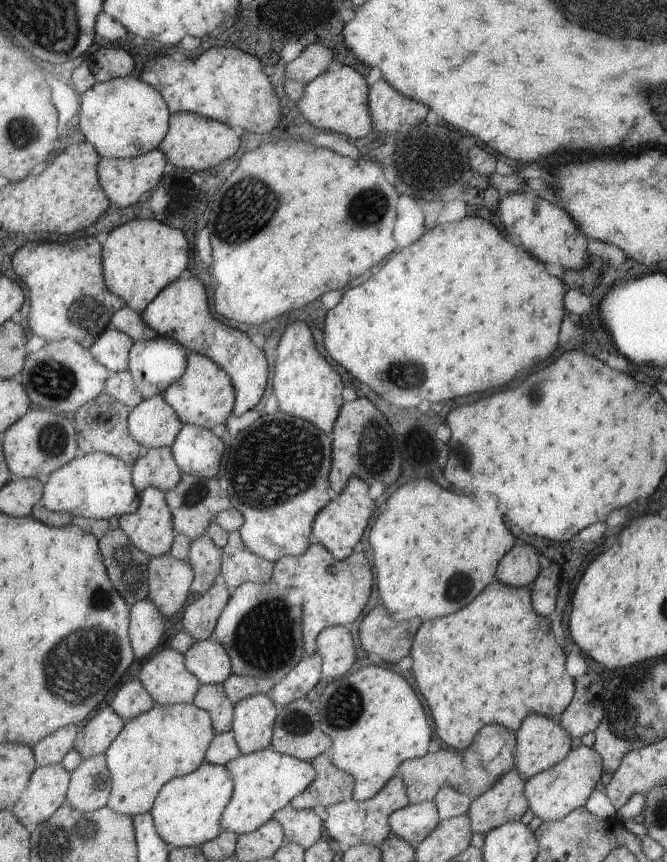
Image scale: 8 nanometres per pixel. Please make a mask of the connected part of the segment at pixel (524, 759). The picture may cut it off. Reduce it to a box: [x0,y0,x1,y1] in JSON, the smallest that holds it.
[514,713,571,779]

